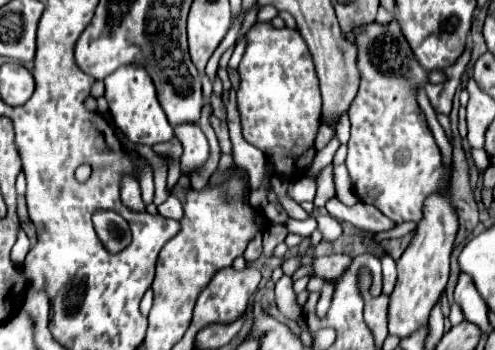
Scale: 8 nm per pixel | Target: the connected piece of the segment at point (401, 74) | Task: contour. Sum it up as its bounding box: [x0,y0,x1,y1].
[345,20,451,224]

